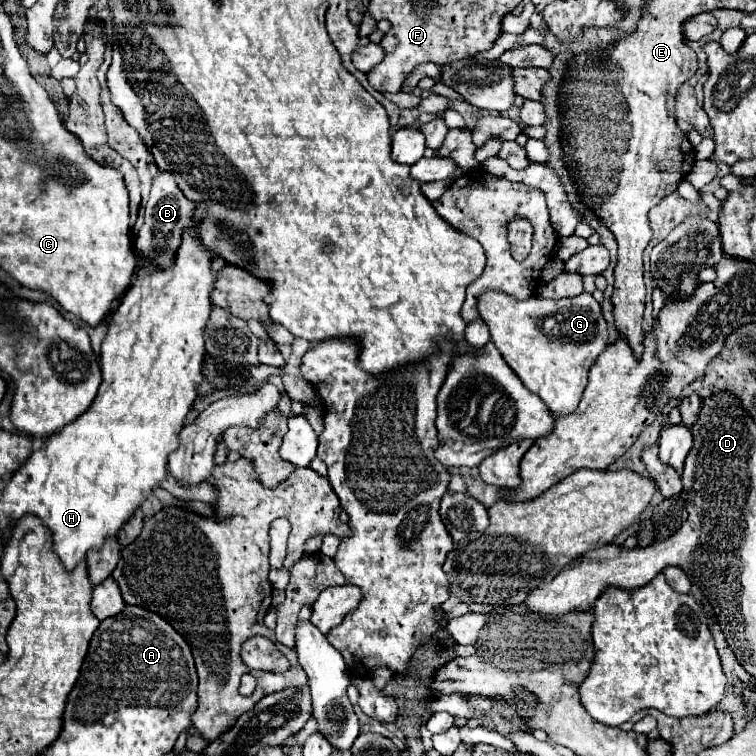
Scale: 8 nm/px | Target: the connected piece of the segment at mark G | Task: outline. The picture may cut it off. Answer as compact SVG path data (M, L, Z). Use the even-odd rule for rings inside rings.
M485 291L479 297L477 311L489 325L491 341L523 385L539 395L555 417L573 413L581 401L591 365L605 351L607 323L593 295L581 293L575 299L559 301L539 297L519 301L503 291Z

